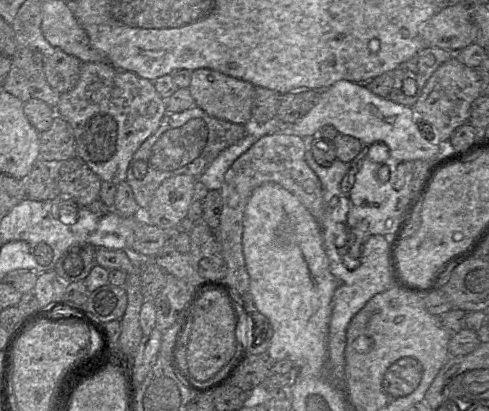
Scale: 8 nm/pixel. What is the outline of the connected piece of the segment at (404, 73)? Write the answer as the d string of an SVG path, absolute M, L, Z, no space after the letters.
M439 47L420 50L392 72L386 72L393 73L393 86L386 99L413 107L435 70L453 57L451 51Z

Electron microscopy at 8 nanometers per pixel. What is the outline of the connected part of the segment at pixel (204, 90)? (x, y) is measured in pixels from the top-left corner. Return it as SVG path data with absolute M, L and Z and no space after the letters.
M200 68L192 72L188 89L195 104L209 116L236 124L252 125L252 104L255 86L251 83L216 70Z

